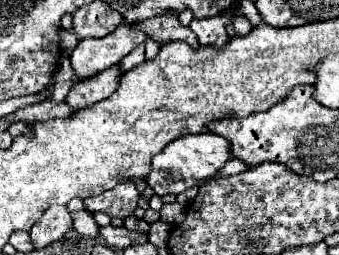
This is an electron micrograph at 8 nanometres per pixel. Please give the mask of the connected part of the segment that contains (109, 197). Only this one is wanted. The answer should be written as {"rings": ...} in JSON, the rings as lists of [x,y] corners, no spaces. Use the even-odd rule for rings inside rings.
{"rings":[[[121,181],[119,185],[115,185],[107,193],[85,199],[83,205],[89,213],[103,211],[111,218],[125,219],[125,217],[133,215],[135,207],[137,207],[137,199],[139,199],[139,191],[137,191],[135,183],[133,181]]]}

